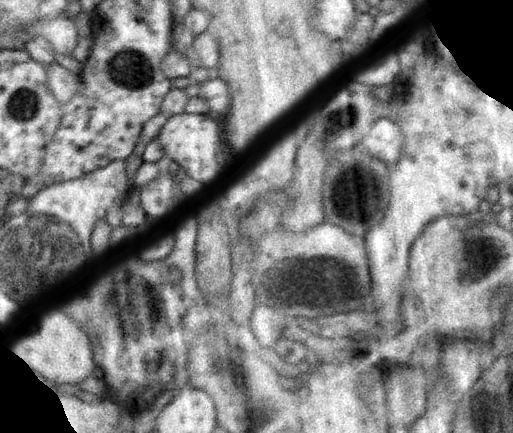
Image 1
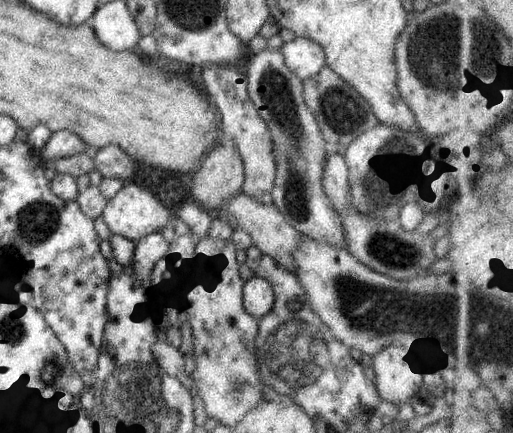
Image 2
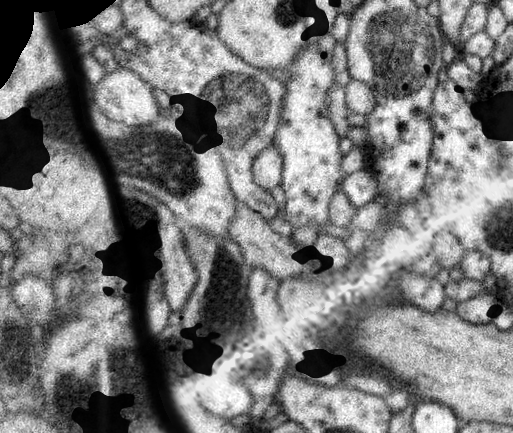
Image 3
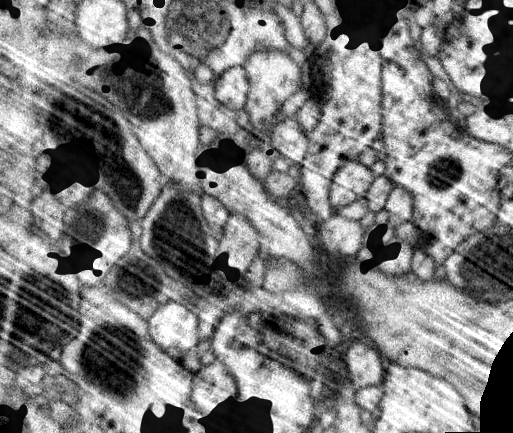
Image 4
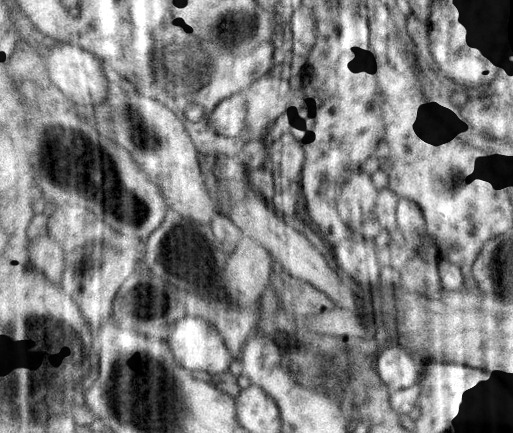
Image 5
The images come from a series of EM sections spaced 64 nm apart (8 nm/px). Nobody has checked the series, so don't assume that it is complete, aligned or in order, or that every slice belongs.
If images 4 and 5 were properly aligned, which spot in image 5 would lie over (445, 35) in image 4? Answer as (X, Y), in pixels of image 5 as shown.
(428, 19)

